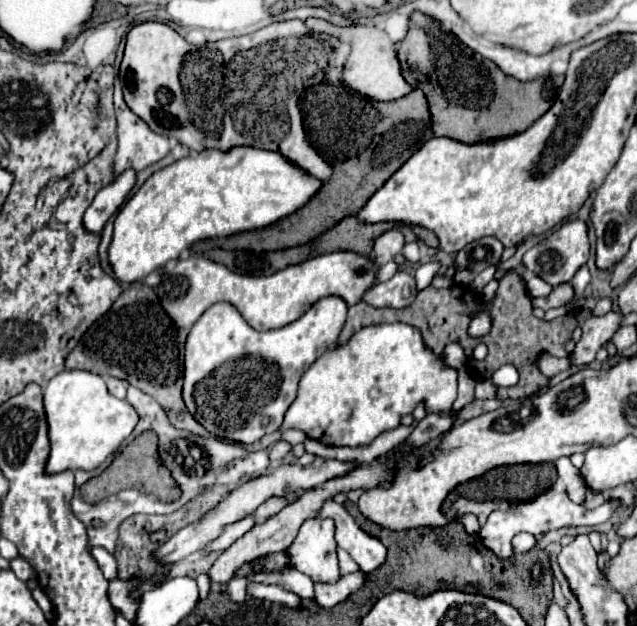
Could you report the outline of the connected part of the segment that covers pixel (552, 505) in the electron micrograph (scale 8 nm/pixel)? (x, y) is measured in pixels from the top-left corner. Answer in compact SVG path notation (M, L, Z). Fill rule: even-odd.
M546 492L542 496L538 496L532 502L520 502L520 504L510 504L508 510L496 510L490 514L488 522L482 526L480 530L480 538L482 544L492 550L498 558L508 560L512 558L513 547L510 540L518 534L518 532L530 532L530 534L542 534L548 530L558 530L558 528L566 528L566 526L596 526L600 522L606 522L612 514L612 510L619 509L621 503L619 500L605 501L603 505L594 510L586 510L580 504L574 504L566 494L562 492ZM598 516L598 518L596 518Z

